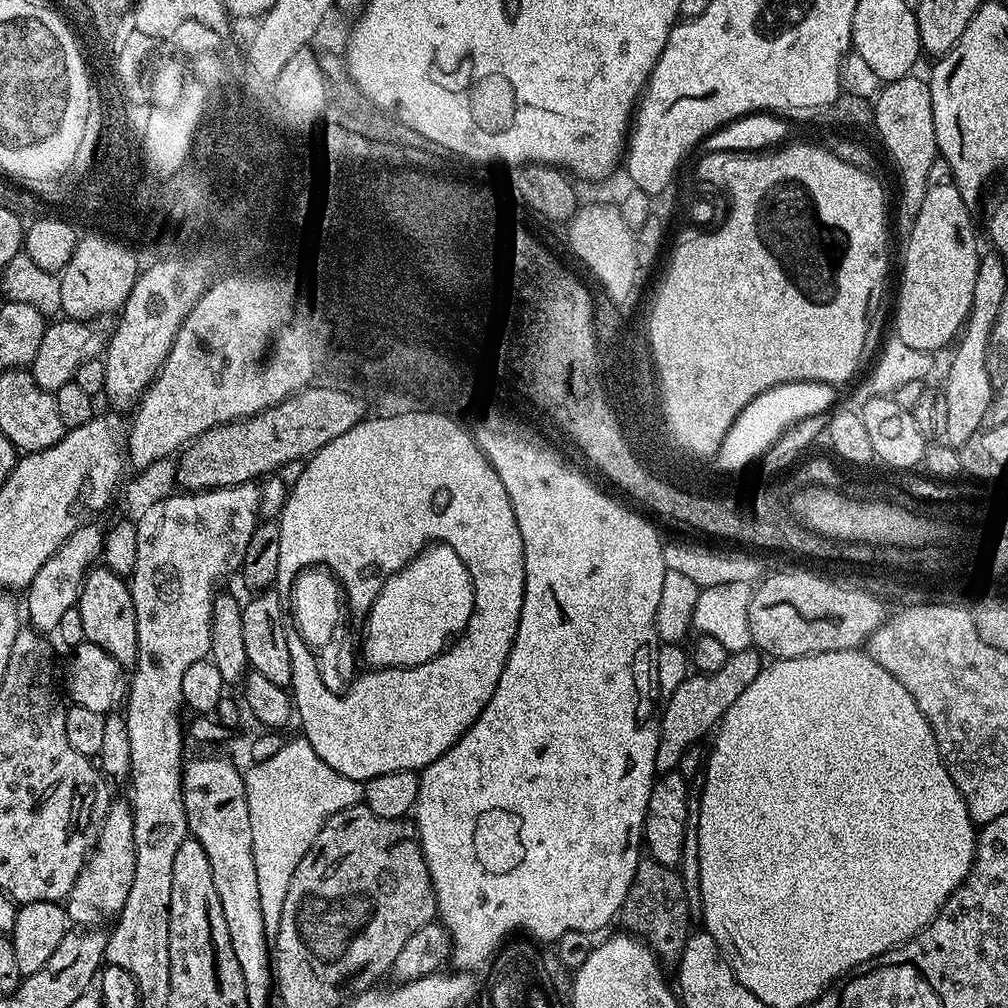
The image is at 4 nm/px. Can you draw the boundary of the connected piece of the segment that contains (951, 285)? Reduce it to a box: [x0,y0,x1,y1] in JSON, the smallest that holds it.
[894,159,982,354]

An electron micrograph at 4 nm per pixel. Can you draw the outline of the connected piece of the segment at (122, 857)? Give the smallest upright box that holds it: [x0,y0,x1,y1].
[66,799,135,930]

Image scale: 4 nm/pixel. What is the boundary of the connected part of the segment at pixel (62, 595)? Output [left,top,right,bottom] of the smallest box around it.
[26,523,104,634]

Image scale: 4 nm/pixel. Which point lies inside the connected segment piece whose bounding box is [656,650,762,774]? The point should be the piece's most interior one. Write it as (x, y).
(698, 706)

